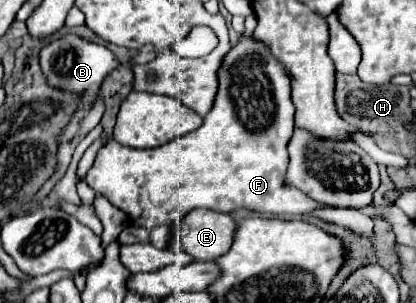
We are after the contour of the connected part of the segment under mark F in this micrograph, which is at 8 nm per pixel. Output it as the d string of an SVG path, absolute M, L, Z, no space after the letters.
M233 17L233 29L239 33L241 41L231 47L231 51L221 59L217 71L217 95L211 111L205 115L203 125L175 141L169 141L155 149L131 149L109 141L97 153L93 167L87 171L87 185L105 195L115 207L125 211L135 225L157 227L157 225L175 225L183 219L186 212L193 209L211 209L219 213L231 213L237 209L251 209L257 213L289 213L303 215L315 207L325 207L307 199L297 187L289 185L285 179L289 153L287 143L293 135L293 117L295 107L291 101L291 79L287 77L285 67L279 59L273 57L271 49L263 41L255 41L245 35L245 25L241 17Z

